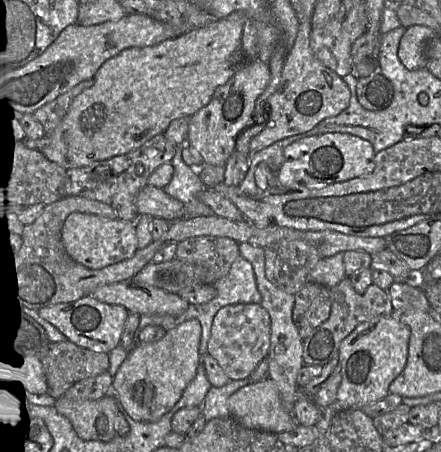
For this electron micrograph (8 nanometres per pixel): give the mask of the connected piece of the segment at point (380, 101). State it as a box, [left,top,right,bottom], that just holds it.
[357,71,392,111]

